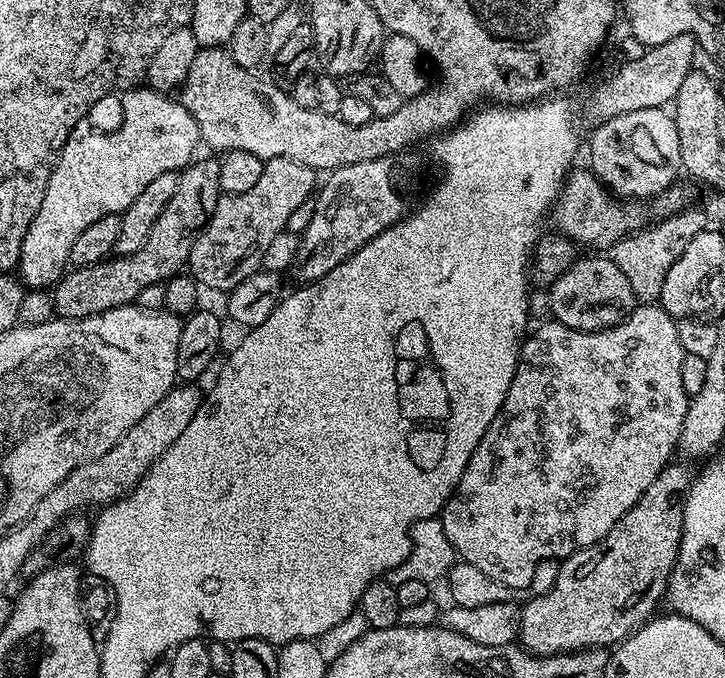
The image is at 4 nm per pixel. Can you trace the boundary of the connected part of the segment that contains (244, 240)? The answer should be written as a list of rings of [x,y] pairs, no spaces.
[[[274,158],[264,161],[258,184],[246,190],[246,194],[221,195],[188,255],[186,268],[192,279],[205,289],[217,288],[221,294],[227,294],[238,282],[261,271],[266,246],[270,246],[274,234],[287,229],[290,214],[309,203],[317,187],[316,176],[314,169],[302,162]]]

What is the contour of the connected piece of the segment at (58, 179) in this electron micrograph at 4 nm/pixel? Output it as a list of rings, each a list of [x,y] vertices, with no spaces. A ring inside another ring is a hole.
[[[147,86],[121,91],[118,99],[120,125],[113,132],[113,101],[95,101],[72,127],[64,149],[56,157],[42,206],[38,206],[38,214],[34,214],[22,238],[18,276],[25,289],[51,289],[69,267],[70,246],[86,226],[103,216],[123,214],[158,174],[179,173],[197,155],[196,144],[201,143],[198,122],[179,99]]]

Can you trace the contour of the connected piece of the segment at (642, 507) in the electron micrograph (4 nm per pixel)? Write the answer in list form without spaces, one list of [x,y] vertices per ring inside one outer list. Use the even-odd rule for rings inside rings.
[[[669,462],[662,474],[650,482],[650,490],[646,490],[642,498],[638,498],[638,502],[634,502],[618,522],[614,522],[606,538],[559,561],[557,568],[560,569],[552,585],[541,596],[534,597],[525,608],[519,609],[518,640],[527,651],[534,656],[556,656],[559,652],[615,646],[657,611],[656,603],[665,599],[668,580],[672,577],[680,549],[684,497],[688,495],[688,487],[694,479],[694,472],[688,468],[691,467],[684,462]]]

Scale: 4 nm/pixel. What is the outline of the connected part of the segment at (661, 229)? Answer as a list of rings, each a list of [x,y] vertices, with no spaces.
[[[685,206],[673,216],[645,223],[637,232],[622,237],[618,243],[612,245],[610,258],[630,282],[630,290],[636,295],[637,301],[656,302],[662,294],[662,282],[666,282],[666,273],[670,266],[674,266],[674,262],[682,258],[682,250],[686,250],[688,243],[694,239],[694,234],[702,234],[708,227],[708,216],[702,209]]]

